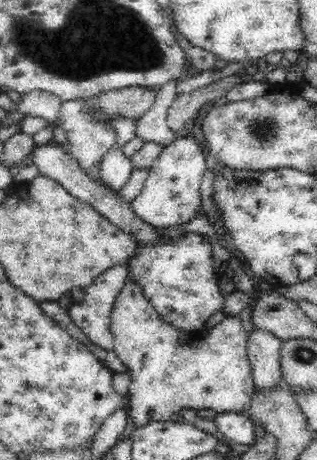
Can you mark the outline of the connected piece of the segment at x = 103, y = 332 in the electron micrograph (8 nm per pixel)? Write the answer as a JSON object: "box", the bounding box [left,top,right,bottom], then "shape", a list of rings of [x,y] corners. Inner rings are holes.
{"box":[67,265,128,351],"shape":[[[115,265],[103,275],[100,275],[94,283],[85,289],[86,296],[80,304],[74,304],[67,311],[72,322],[80,328],[88,340],[100,349],[112,351],[113,336],[111,335],[111,315],[118,295],[121,295],[122,289],[127,285],[128,265]]]}

